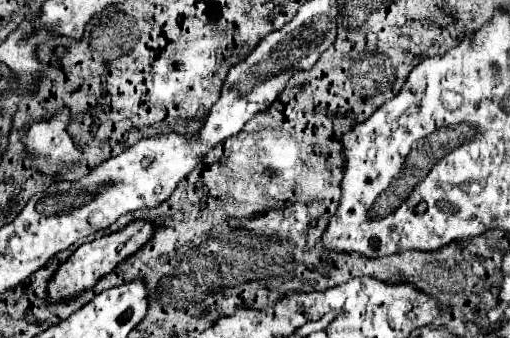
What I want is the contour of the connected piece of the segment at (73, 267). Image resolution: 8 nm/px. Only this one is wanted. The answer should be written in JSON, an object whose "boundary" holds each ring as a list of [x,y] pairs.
{"boundary":[[[137,218],[135,222],[129,222],[123,230],[113,232],[113,234],[105,234],[101,238],[95,238],[91,242],[81,244],[67,262],[61,264],[61,268],[57,270],[57,274],[53,276],[53,280],[49,282],[49,298],[55,302],[63,302],[67,298],[71,298],[73,294],[79,294],[91,286],[95,286],[95,282],[109,274],[121,260],[129,258],[131,254],[135,254],[137,250],[141,250],[143,244],[147,244],[151,240],[151,230],[155,230],[155,226],[151,226],[151,222],[147,222],[145,218]]]}

